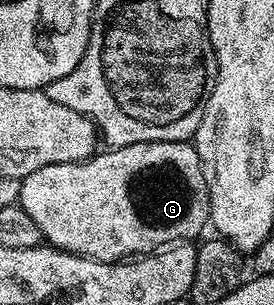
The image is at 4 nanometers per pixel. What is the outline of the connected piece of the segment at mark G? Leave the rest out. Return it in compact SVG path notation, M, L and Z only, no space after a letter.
M145 140L142 144L130 144L124 148L112 147L111 152L100 151L90 159L65 162L64 164L42 166L39 170L21 180L19 185L19 199L17 204L29 214L36 223L42 239L52 248L59 248L63 252L72 252L78 256L88 256L94 260L108 262L122 262L128 258L138 258L148 252L154 252L172 242L191 242L195 235L204 227L208 227L211 218L211 203L209 202L209 190L205 186L205 174L203 164L199 161L199 155L194 143L181 140Z

